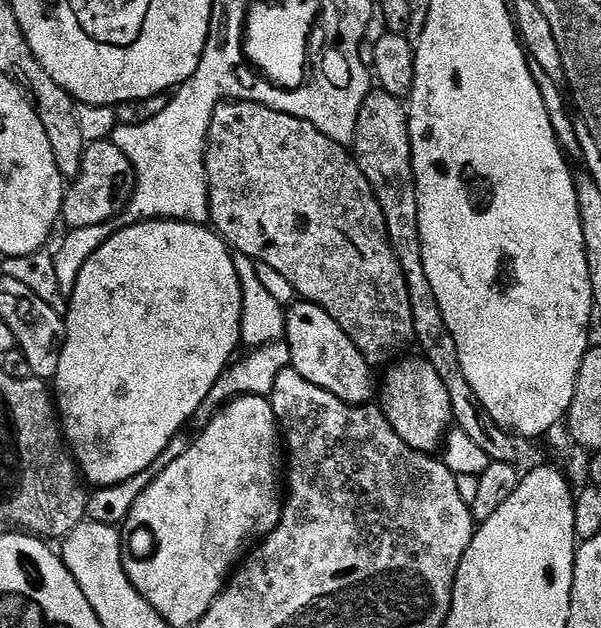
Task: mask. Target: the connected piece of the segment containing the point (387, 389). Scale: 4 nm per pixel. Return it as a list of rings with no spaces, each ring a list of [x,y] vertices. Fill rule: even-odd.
[[[416,356],[407,366],[390,365],[386,369],[383,384],[379,386],[379,408],[389,419],[398,441],[408,449],[421,453],[434,453],[446,437],[448,426],[452,423],[453,409],[446,385],[431,363],[424,357]]]

